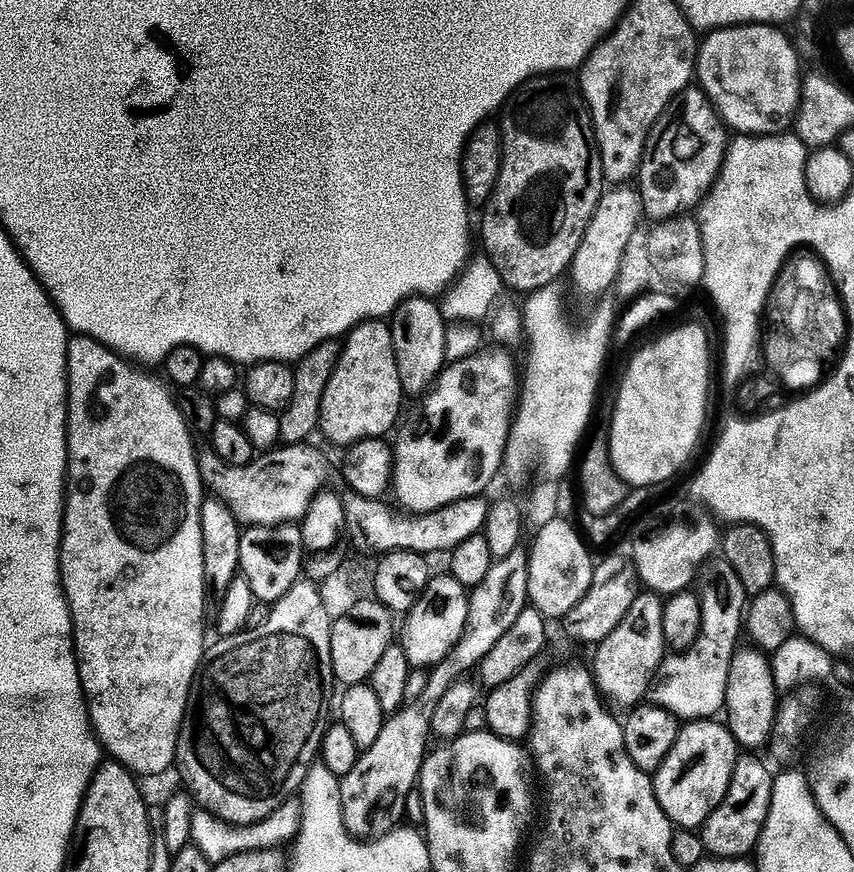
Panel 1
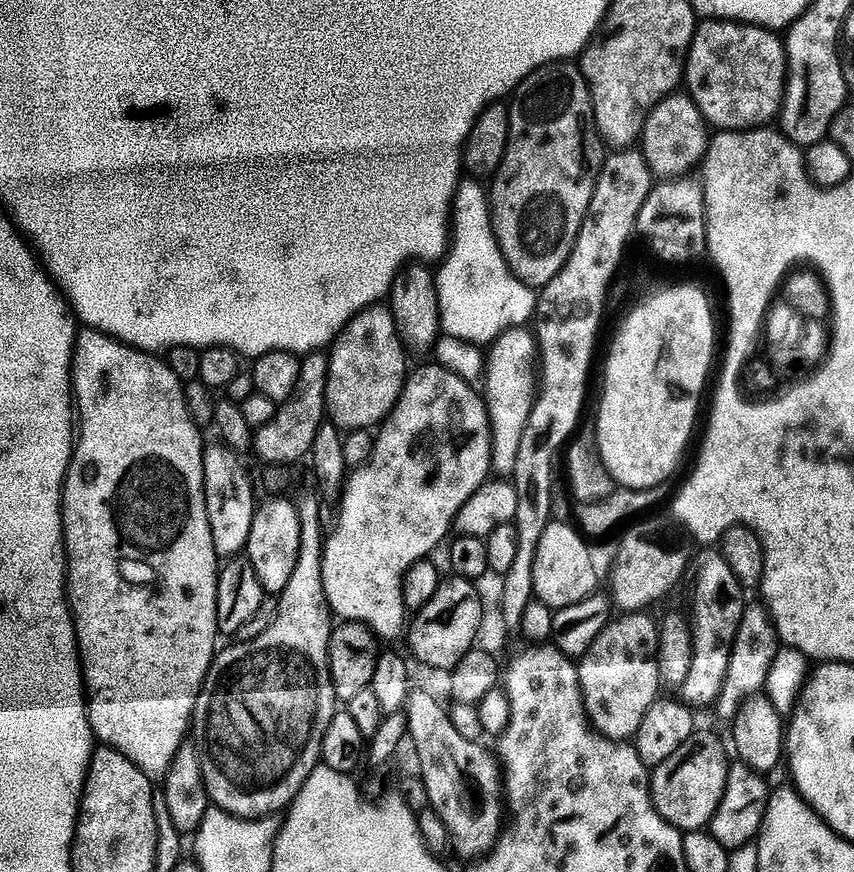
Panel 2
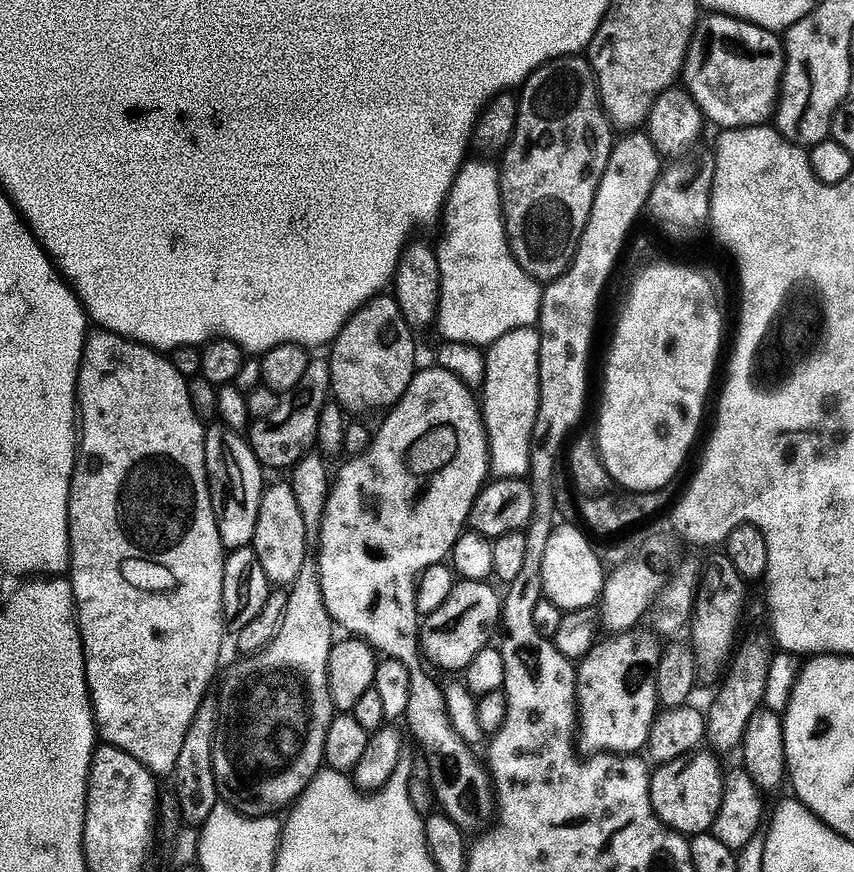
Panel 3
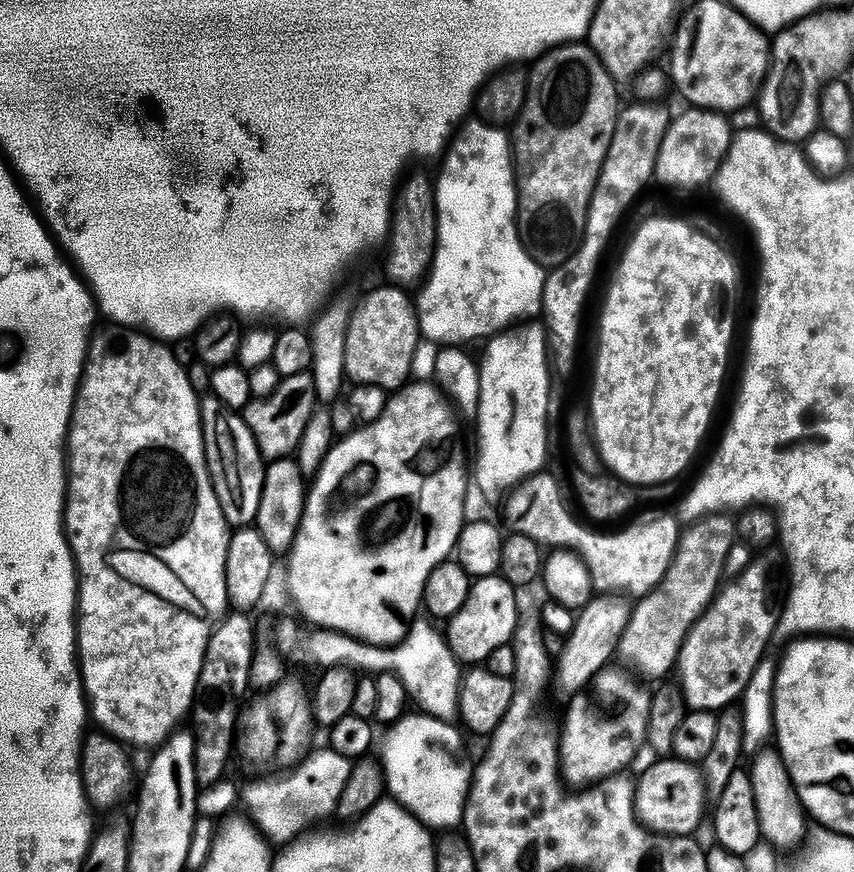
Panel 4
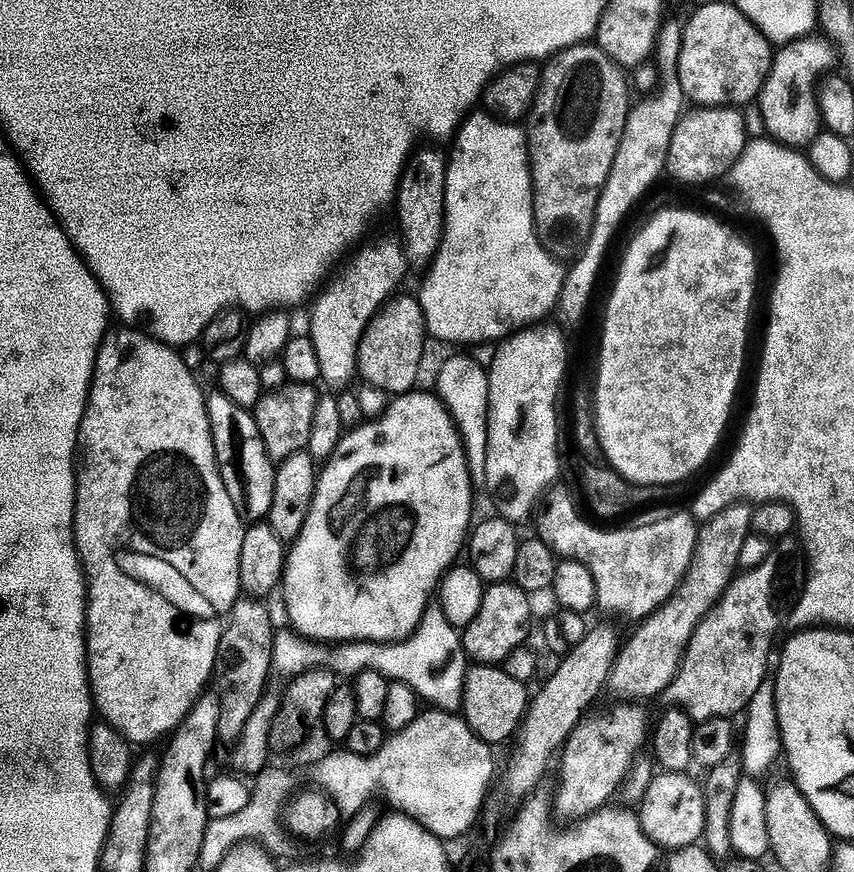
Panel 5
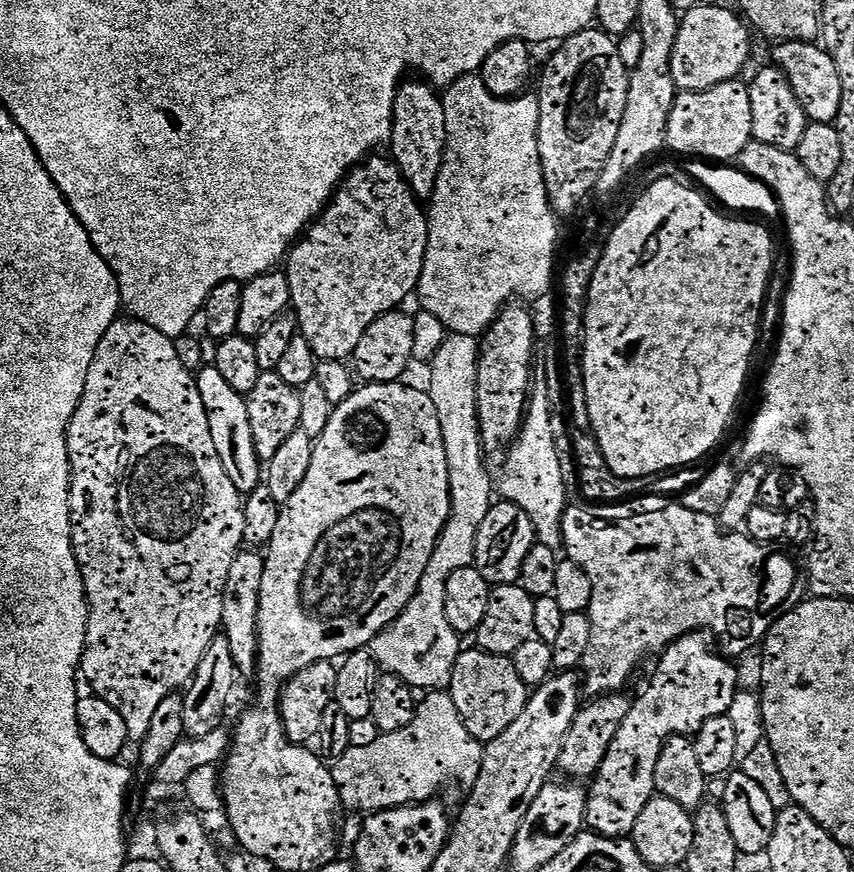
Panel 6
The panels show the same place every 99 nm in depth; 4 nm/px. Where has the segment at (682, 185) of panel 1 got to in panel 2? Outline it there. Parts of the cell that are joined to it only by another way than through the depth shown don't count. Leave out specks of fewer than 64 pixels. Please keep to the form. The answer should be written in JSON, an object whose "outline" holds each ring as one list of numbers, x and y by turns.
{"outline":[[673,94,660,101,648,115,642,133,642,155,657,181,676,182,686,177,684,175,695,164,697,167,703,161,708,154,709,143,710,128,698,105,687,94]]}

